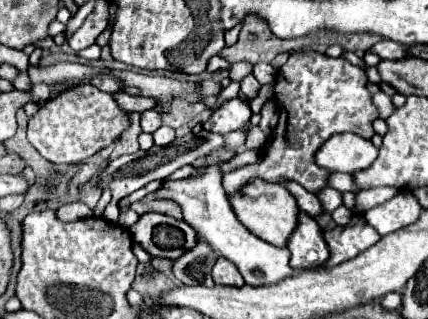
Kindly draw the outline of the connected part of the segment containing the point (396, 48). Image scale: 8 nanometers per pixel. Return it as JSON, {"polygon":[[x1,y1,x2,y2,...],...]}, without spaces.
{"polygon":[[382,41,382,43,374,45,370,51,380,55,382,59,390,59,390,61,398,61,398,59,406,59,408,57,408,47,398,45,394,41]]}

